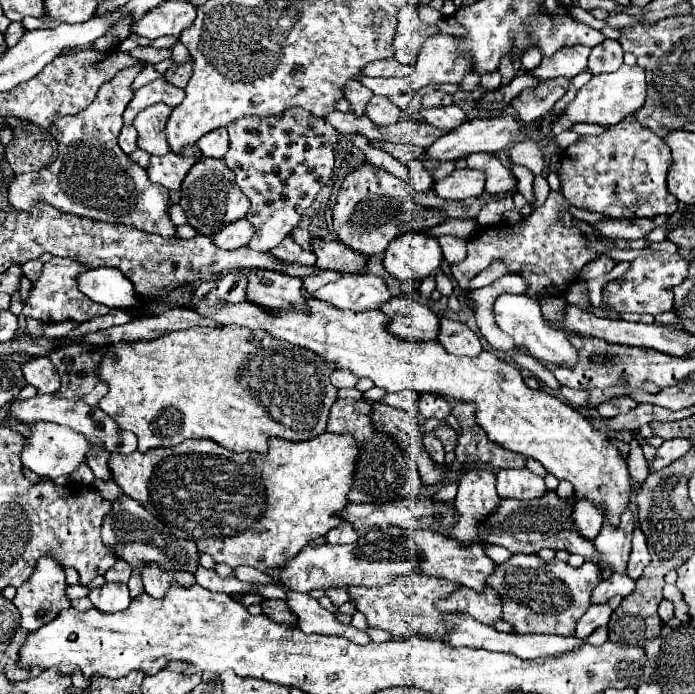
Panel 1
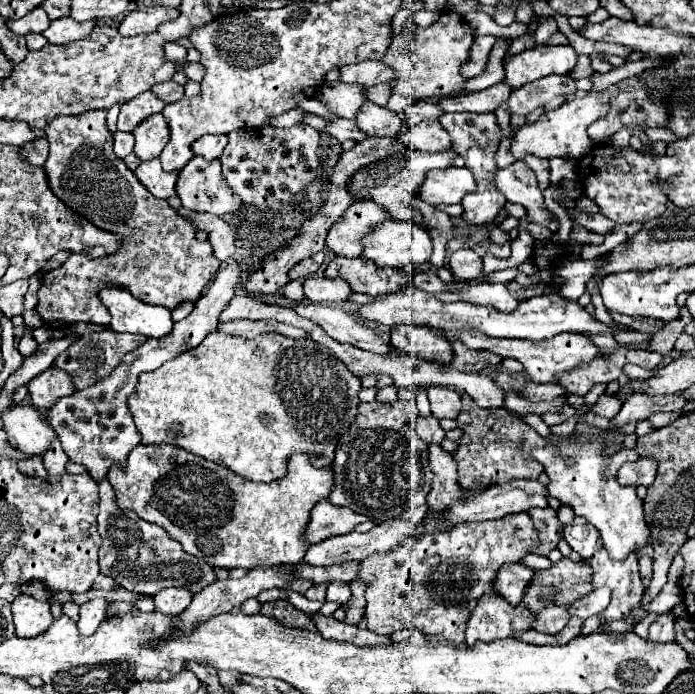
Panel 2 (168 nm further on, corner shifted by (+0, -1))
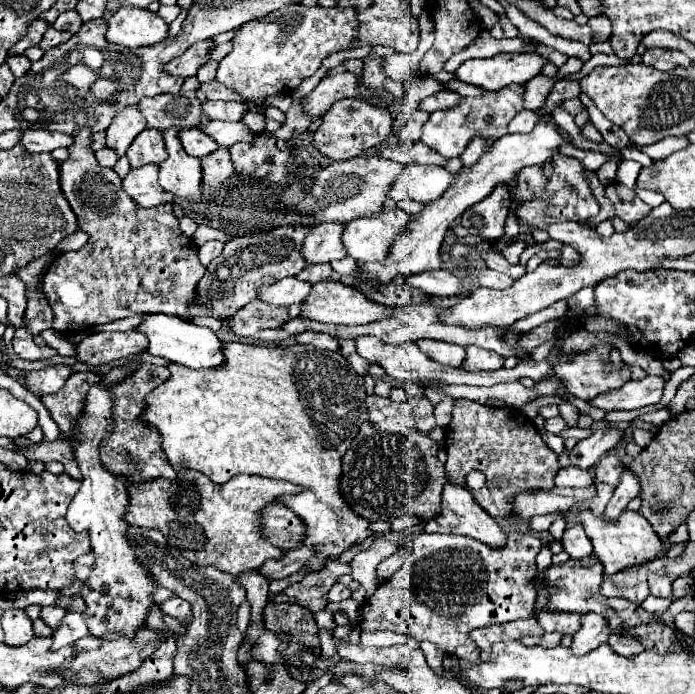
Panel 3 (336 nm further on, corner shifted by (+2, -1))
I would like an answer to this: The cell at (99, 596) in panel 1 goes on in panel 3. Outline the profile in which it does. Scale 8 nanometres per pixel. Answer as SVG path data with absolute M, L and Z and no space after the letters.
M65 614L61 620L61 626L55 628L51 634L51 638L53 638L51 650L73 644L75 640L79 640L83 636L87 636L87 624L83 622L83 616L81 614Z

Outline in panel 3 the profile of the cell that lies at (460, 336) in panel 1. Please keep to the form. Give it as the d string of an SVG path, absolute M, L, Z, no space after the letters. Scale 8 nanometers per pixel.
M467 346L467 358L463 362L463 368L469 372L499 370L499 368L503 368L503 362L505 362L505 358L491 350L483 350L479 346Z

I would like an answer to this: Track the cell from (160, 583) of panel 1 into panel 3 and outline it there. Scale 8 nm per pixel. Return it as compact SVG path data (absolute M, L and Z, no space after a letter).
M175 596L175 598L169 598L165 604L161 604L161 612L163 614L169 614L173 618L177 618L183 626L189 626L193 622L193 612L191 612L191 604L185 602L183 598Z

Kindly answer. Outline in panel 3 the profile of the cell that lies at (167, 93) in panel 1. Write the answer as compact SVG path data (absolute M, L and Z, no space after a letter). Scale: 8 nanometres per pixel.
M131 106L127 110L121 110L115 116L115 122L111 122L111 126L105 130L107 148L115 150L117 156L125 156L127 148L141 130L145 130L145 126L143 126L143 118L139 118L139 108Z

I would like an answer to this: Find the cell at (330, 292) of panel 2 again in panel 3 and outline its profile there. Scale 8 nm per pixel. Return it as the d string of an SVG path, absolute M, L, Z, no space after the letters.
M283 278L275 284L267 284L259 288L257 298L271 306L291 306L299 304L311 292L311 284L299 278Z

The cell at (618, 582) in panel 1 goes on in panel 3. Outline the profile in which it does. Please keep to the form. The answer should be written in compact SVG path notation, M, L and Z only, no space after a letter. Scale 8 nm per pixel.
M543 609L537 614L540 626L546 632L561 632L561 634L575 634L579 630L581 616L573 612L557 612L557 610Z

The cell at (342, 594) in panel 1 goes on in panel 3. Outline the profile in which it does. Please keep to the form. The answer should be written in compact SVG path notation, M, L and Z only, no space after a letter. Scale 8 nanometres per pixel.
M339 582L329 592L329 600L331 602L341 602L341 600L347 600L347 598L351 598L351 590L347 586L339 584Z

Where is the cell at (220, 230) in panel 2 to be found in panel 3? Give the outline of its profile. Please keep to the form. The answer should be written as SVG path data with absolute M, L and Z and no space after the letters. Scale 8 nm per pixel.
M215 242L215 244L205 244L205 246L201 246L201 248L199 248L199 260L201 260L201 264L207 266L213 258L217 258L217 256L221 254L223 246L225 246L223 242Z

